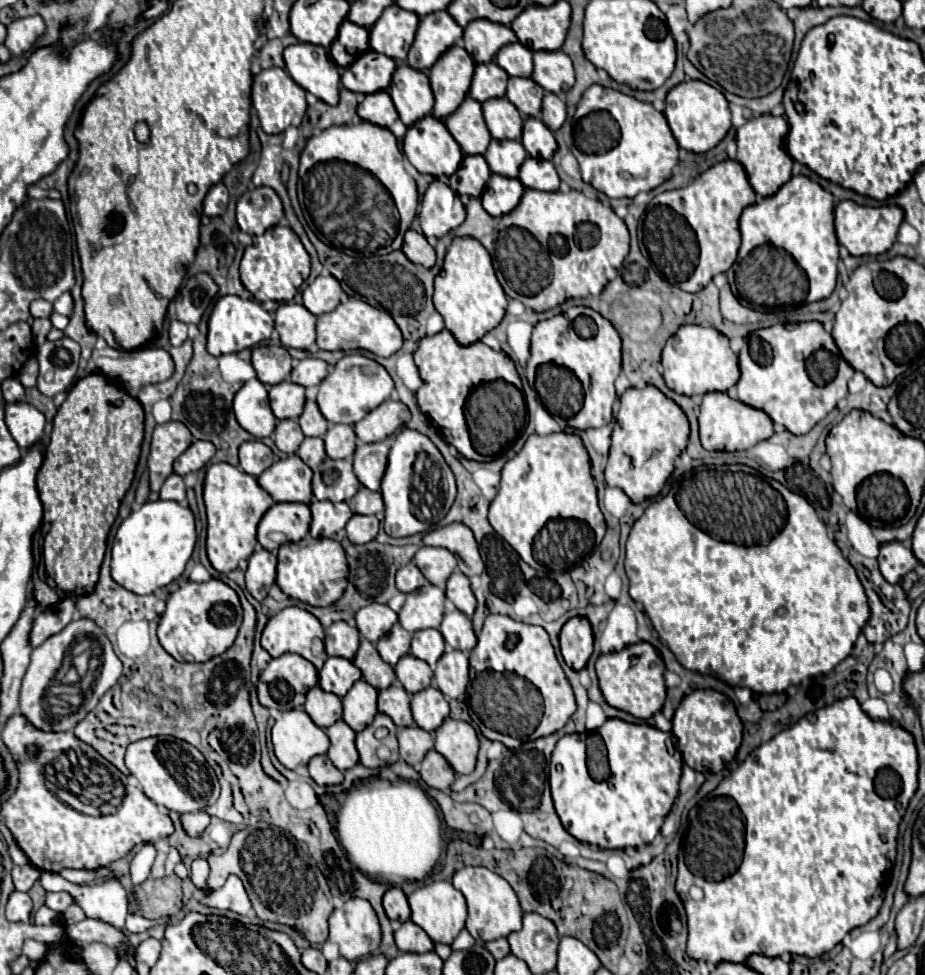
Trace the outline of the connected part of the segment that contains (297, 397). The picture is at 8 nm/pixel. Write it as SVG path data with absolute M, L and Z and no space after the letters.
M279 382L269 388L269 400L271 400L271 410L275 418L285 420L285 418L299 418L303 412L305 404L305 388L293 382Z

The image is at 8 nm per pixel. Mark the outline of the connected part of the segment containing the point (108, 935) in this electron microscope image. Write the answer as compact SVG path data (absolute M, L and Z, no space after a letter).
M84 917L79 922L66 923L65 935L70 942L75 942L79 946L87 946L91 942L103 942L115 948L119 956L127 956L127 954L135 956L135 946L127 944L127 938L124 938L123 933L113 928L111 924L105 924L99 920L87 920L87 917Z

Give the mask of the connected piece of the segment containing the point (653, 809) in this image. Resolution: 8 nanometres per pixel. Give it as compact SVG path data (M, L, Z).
M609 718L599 728L601 738L605 740L611 764L611 776L603 782L595 782L587 768L585 733L567 734L563 736L549 761L550 789L557 816L561 818L563 828L575 836L579 842L587 842L599 848L627 848L627 846L643 846L651 844L659 834L665 816L669 814L677 794L679 794L679 780L681 780L681 754L675 748L675 740L669 732L661 732L647 724L627 724L617 718Z

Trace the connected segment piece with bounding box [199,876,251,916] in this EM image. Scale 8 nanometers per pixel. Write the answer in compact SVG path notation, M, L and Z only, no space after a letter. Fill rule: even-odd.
M229 876L223 888L217 890L207 890L199 902L207 908L217 908L217 910L231 910L235 914L247 916L251 910L247 892L237 876Z

